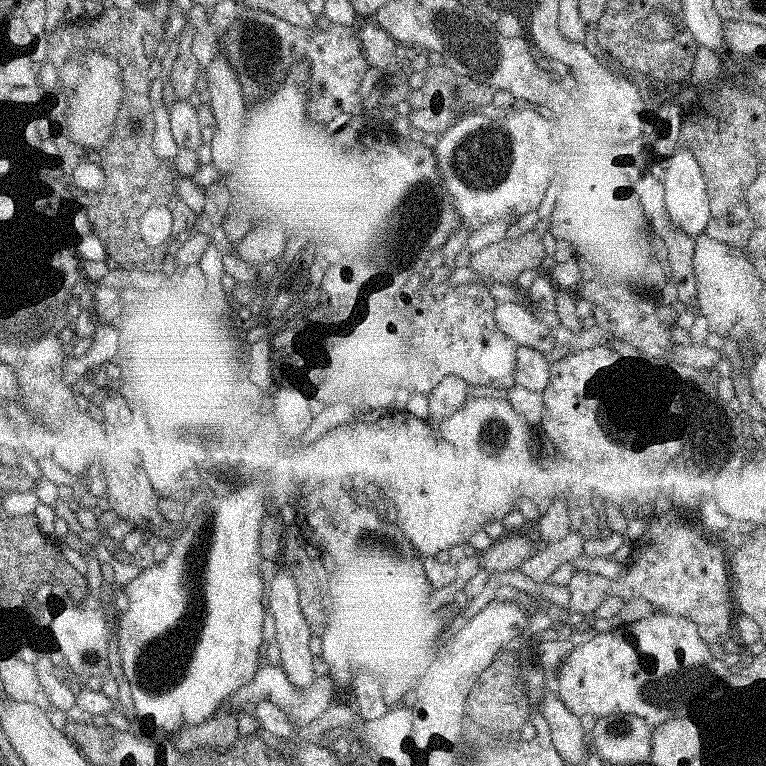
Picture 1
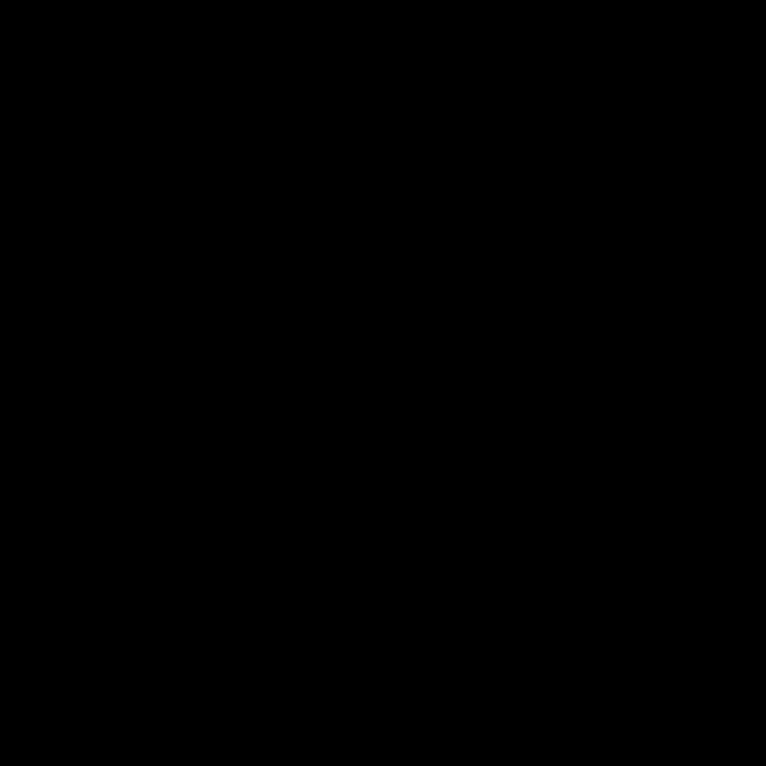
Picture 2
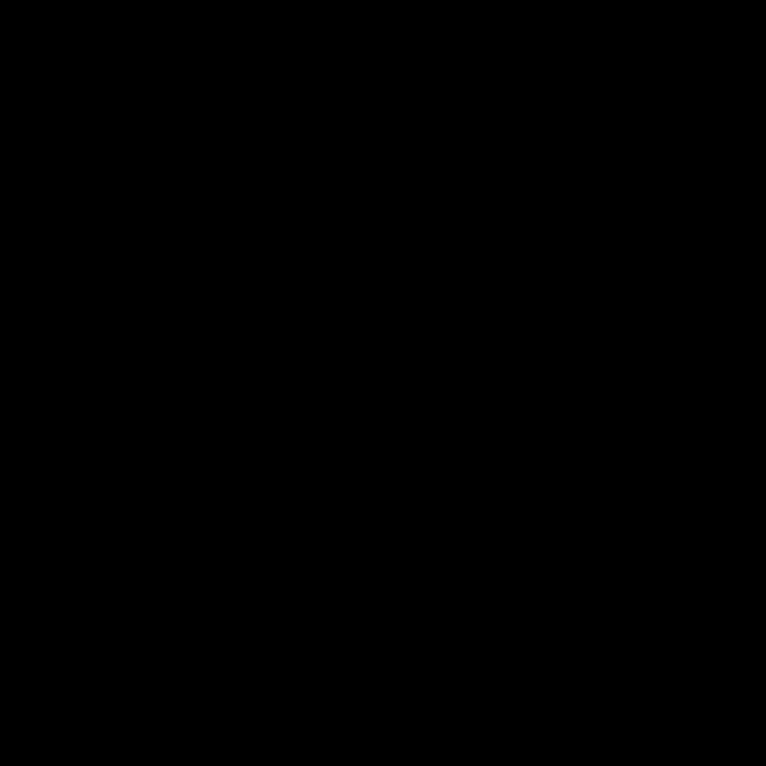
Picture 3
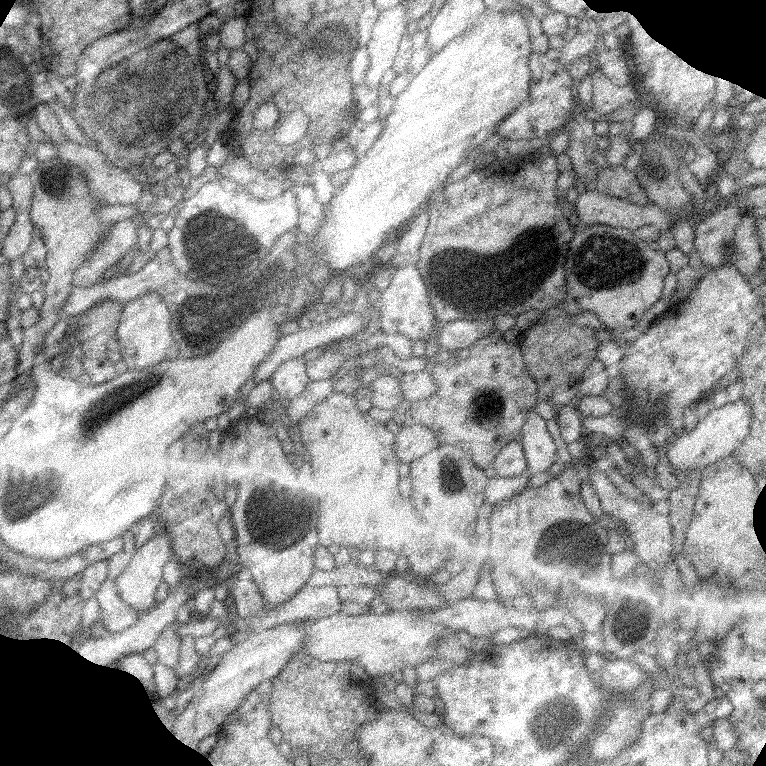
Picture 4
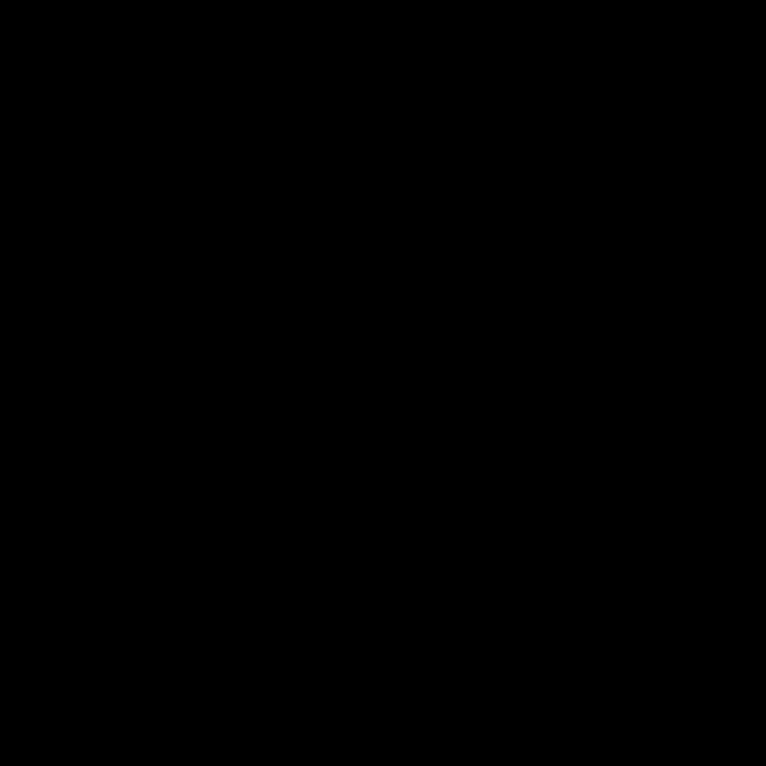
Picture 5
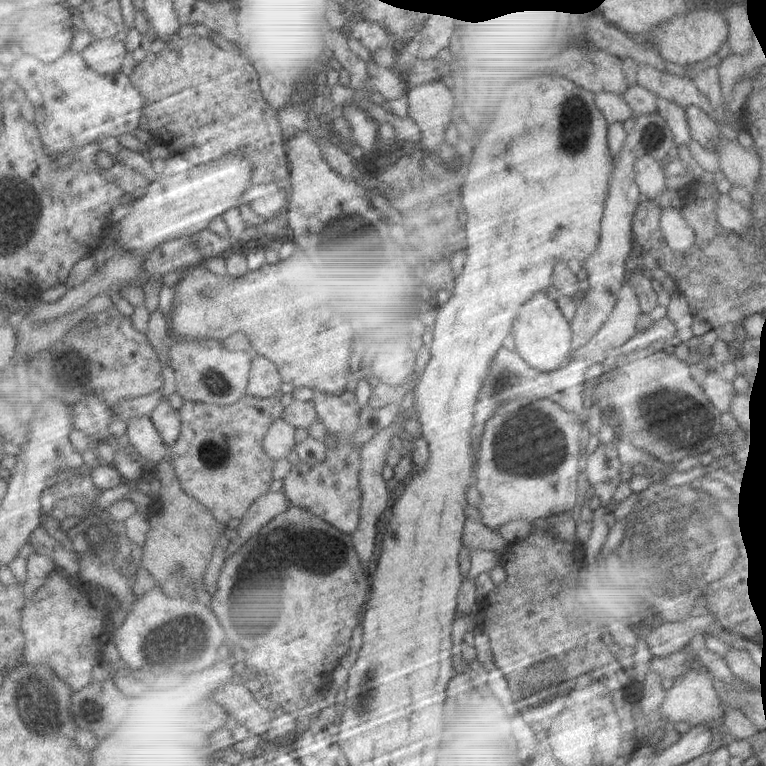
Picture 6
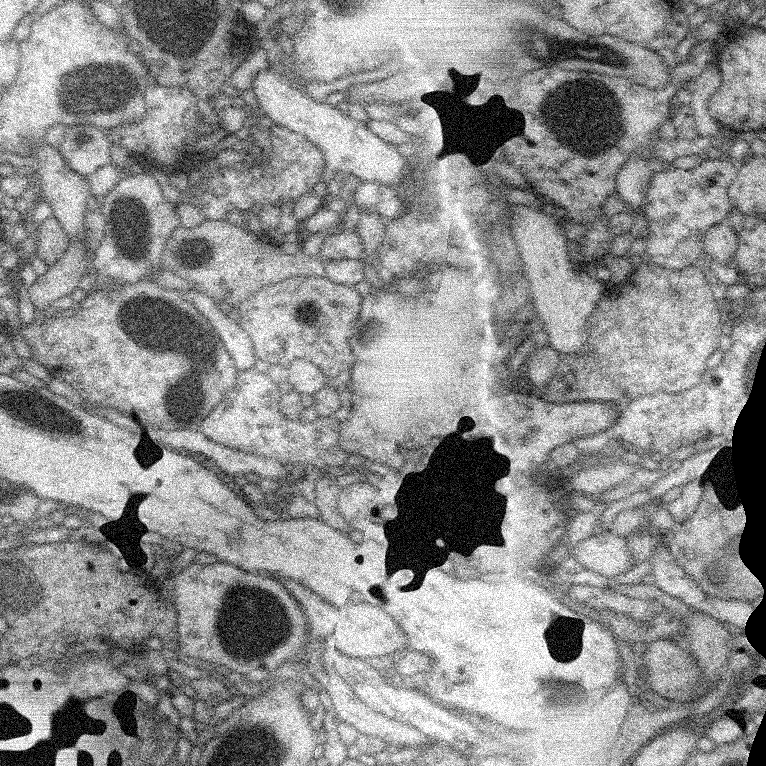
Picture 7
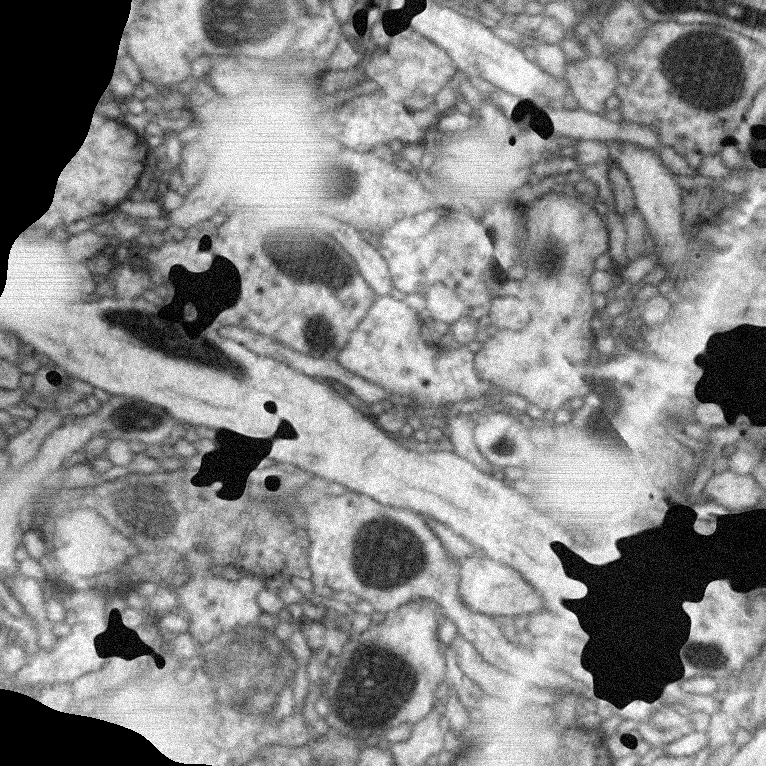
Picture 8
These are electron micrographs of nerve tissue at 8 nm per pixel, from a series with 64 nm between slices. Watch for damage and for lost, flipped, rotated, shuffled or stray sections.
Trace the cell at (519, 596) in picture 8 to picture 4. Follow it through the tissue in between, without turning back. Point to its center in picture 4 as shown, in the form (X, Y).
(144, 332)

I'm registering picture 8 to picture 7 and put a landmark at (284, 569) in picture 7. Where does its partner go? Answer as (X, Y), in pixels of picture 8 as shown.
(418, 500)

